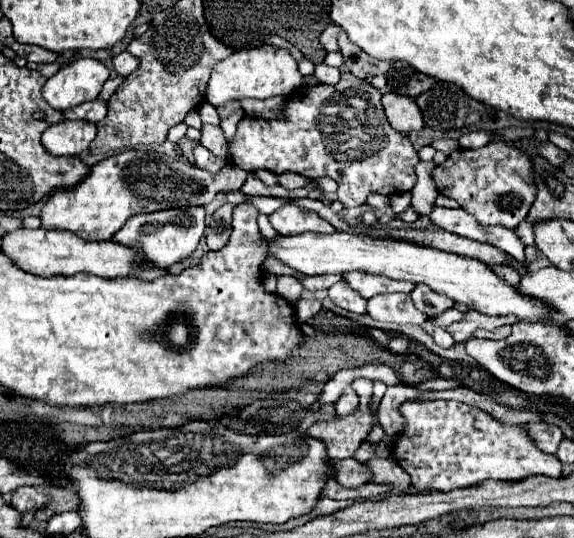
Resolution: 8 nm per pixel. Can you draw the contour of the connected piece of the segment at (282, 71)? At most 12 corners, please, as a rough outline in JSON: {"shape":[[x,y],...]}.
{"shape":[[287,49],[237,51],[213,67],[207,101],[293,93],[303,77]]}

